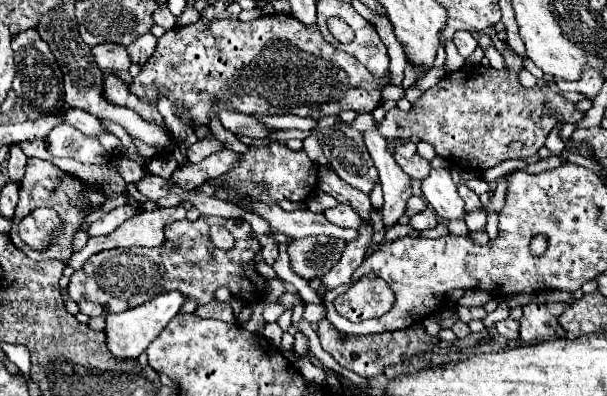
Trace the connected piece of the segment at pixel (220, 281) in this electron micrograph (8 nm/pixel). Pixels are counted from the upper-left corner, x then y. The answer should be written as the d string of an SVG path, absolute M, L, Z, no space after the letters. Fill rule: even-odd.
M200 216L190 222L179 220L164 228L165 242L154 248L108 250L90 256L90 260L70 276L68 296L86 316L106 316L130 310L158 294L178 290L186 298L194 298L198 306L214 300L214 292L222 286L244 302L264 300L268 282L256 270L256 254L262 250L256 238L250 238L250 224L232 218ZM220 224L234 236L234 248L220 250L210 240L210 226Z

